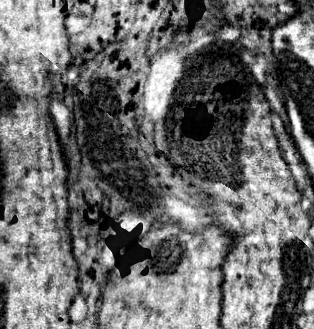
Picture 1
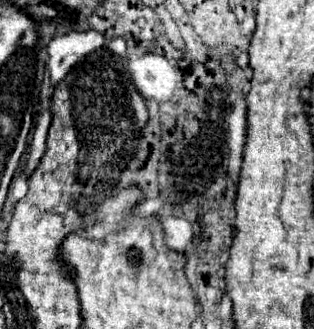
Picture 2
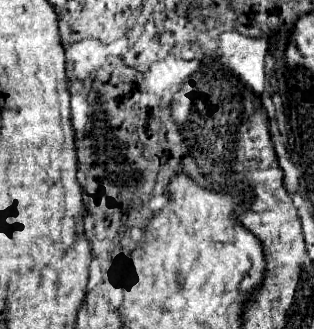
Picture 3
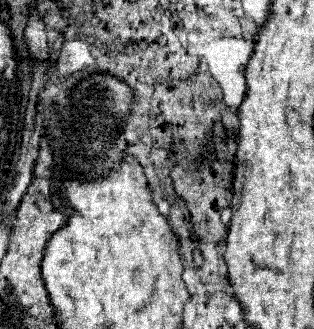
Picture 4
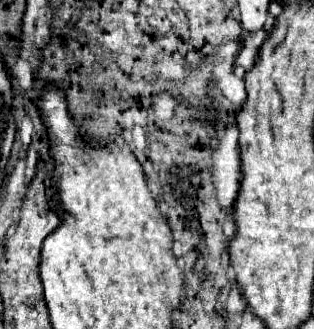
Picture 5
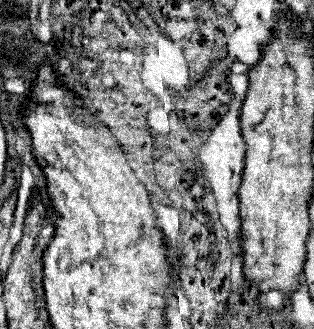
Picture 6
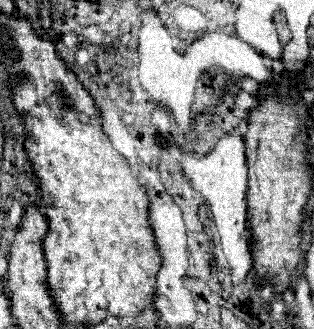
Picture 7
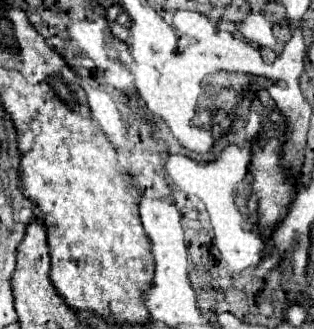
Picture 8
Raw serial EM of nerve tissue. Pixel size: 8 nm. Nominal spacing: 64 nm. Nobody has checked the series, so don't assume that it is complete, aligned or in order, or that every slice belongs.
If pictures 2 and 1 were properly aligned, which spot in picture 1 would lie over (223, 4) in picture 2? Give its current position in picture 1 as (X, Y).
(101, 9)

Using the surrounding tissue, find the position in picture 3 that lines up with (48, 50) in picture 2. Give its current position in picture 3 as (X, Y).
(264, 52)

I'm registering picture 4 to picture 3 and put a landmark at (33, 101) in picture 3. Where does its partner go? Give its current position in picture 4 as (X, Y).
(280, 101)

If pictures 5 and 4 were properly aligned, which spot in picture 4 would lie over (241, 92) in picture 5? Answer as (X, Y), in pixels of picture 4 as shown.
(241, 92)

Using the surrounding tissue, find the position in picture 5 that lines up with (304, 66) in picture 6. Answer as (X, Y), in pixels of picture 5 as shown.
(306, 76)

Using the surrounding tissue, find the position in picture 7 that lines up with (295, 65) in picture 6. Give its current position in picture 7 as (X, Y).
(296, 78)

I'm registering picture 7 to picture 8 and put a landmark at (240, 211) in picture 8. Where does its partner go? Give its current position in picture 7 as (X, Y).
(243, 211)

